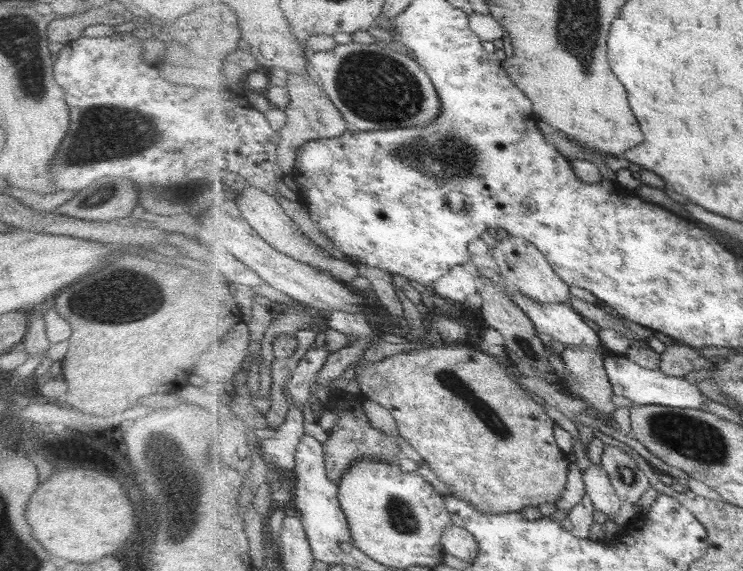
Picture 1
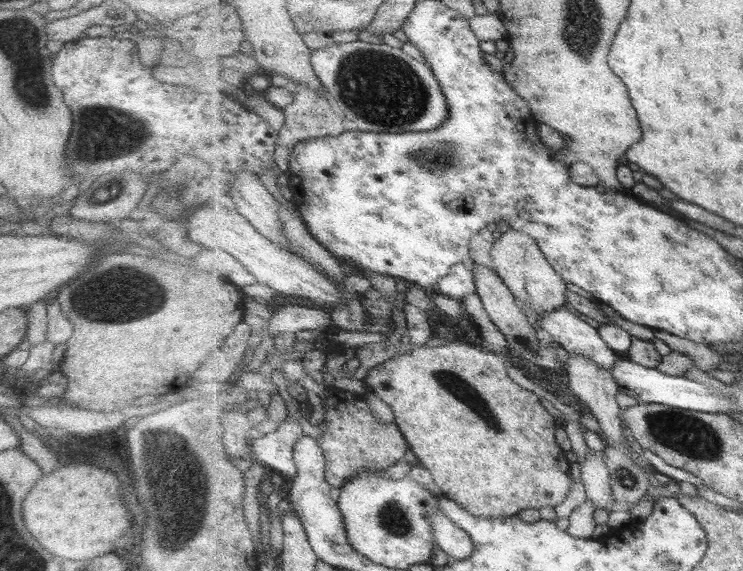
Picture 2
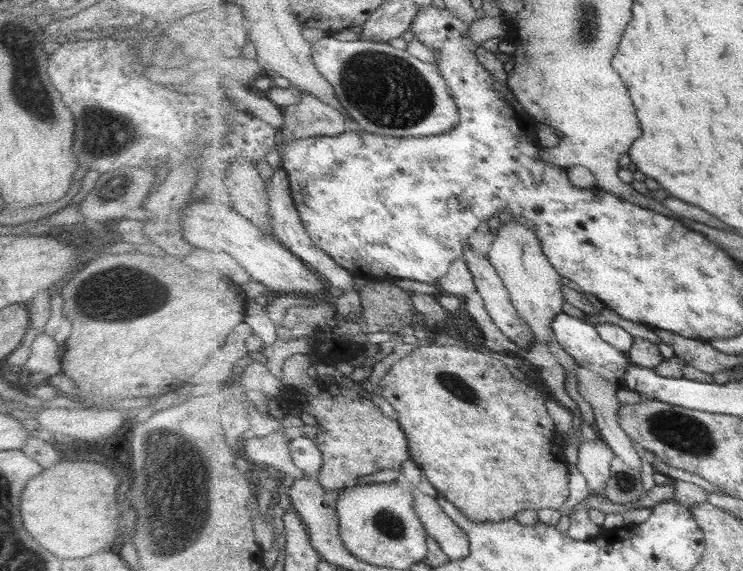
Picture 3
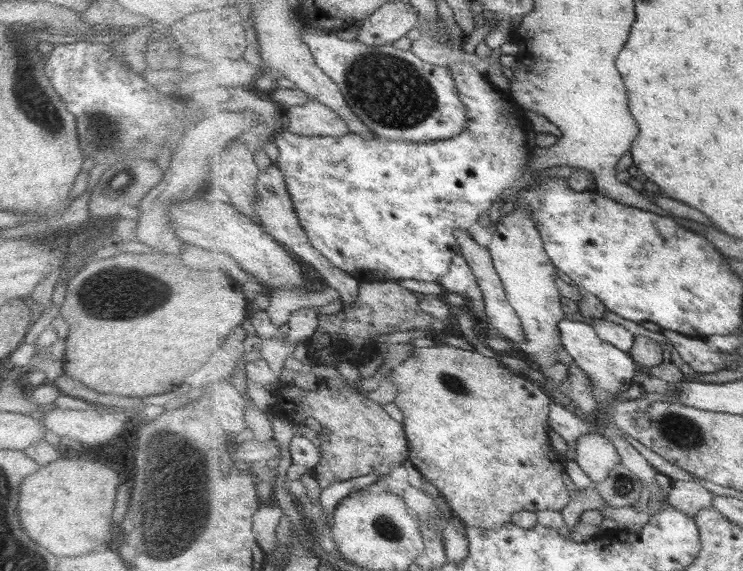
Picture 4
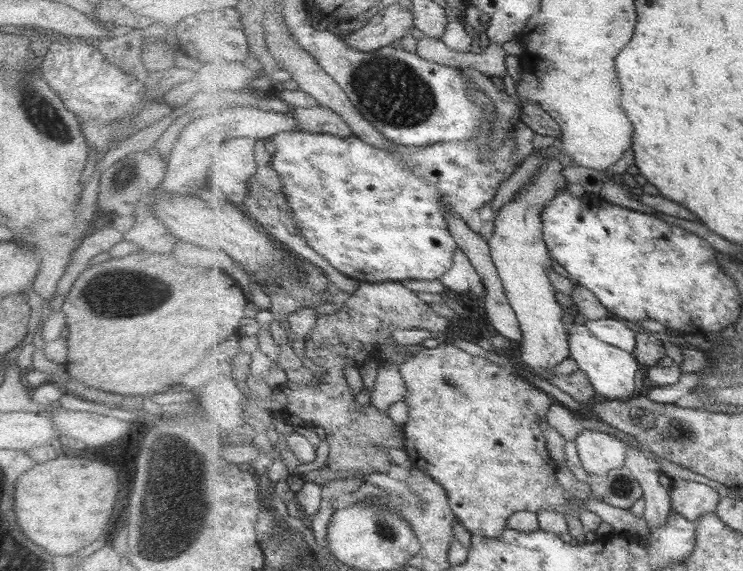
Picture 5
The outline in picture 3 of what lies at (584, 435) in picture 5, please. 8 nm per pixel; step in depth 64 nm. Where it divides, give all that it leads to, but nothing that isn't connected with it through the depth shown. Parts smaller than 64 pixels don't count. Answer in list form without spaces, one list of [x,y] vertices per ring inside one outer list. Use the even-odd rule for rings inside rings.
[[[598,435],[596,441],[583,441],[579,447],[577,468],[587,479],[591,494],[603,496],[612,477],[614,450]]]

